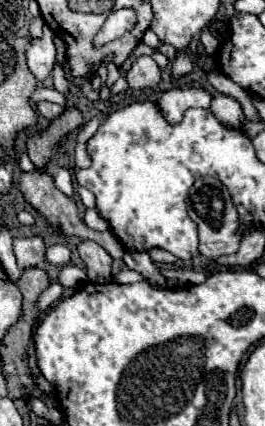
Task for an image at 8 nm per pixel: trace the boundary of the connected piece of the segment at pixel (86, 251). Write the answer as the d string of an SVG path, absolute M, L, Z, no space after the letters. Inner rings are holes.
M85 240L79 244L79 256L85 262L87 268L87 278L91 282L111 282L111 256L91 240Z

